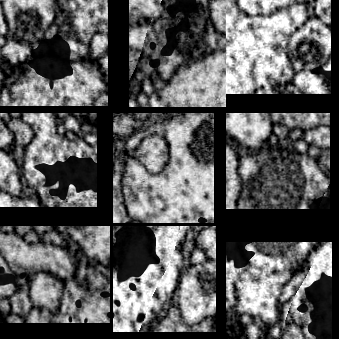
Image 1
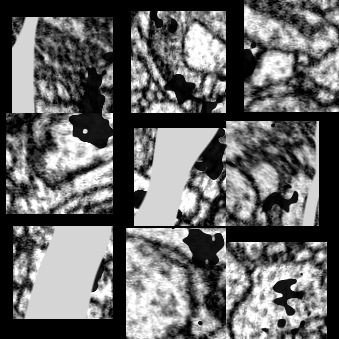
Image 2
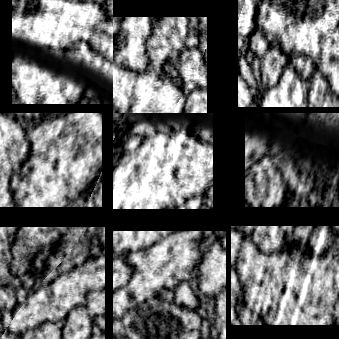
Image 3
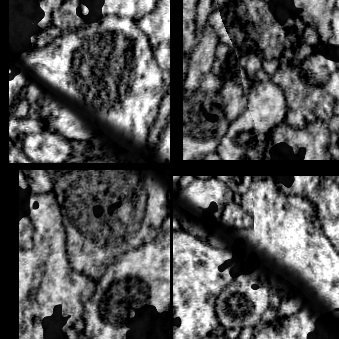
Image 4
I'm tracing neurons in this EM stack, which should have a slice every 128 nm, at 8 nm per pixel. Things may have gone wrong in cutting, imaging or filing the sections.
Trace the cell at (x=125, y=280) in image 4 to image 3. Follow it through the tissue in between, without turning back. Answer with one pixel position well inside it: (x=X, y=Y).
(x=164, y=265)

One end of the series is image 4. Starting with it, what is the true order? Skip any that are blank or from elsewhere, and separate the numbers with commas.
4, 1, 3, 2

